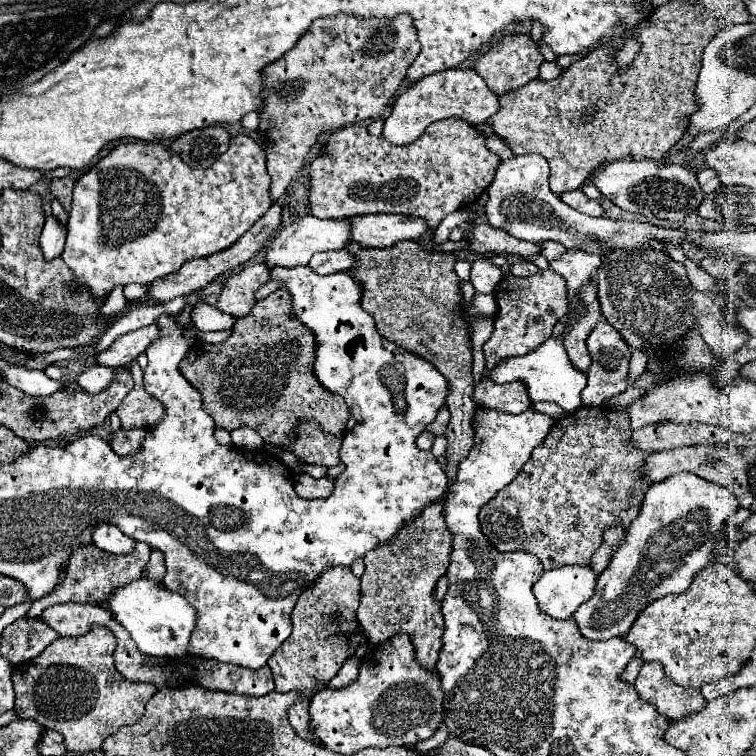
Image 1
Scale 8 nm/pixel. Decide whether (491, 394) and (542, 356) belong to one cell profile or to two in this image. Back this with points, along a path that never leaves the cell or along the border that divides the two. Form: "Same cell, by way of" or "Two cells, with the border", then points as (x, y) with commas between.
Two cells, with the border (488, 376), (497, 385), (521, 382), (525, 385), (526, 392), (529, 394), (529, 399), (532, 402)

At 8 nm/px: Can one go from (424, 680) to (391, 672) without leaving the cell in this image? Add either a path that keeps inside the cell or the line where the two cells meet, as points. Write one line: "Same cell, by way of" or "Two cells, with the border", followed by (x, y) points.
Same cell, by way of (407, 677)

